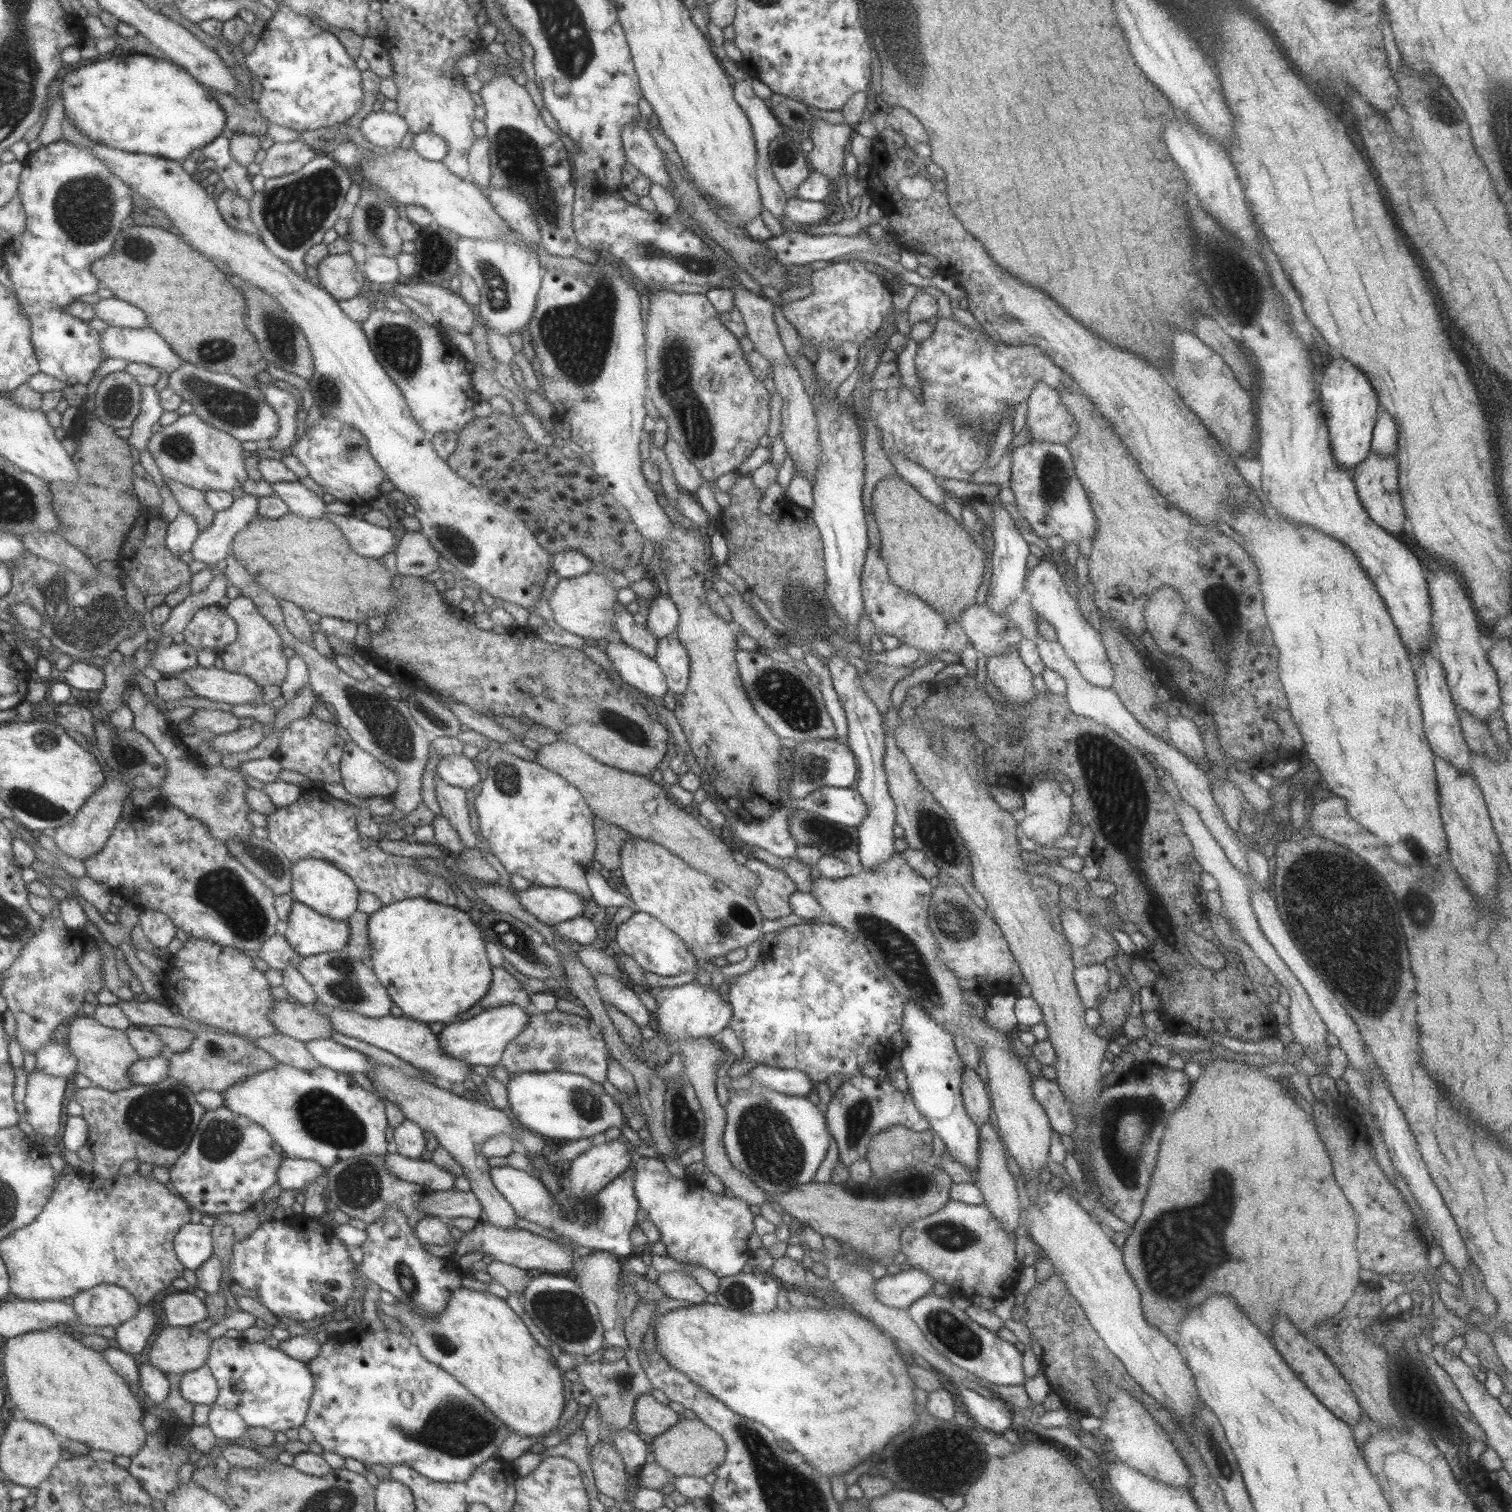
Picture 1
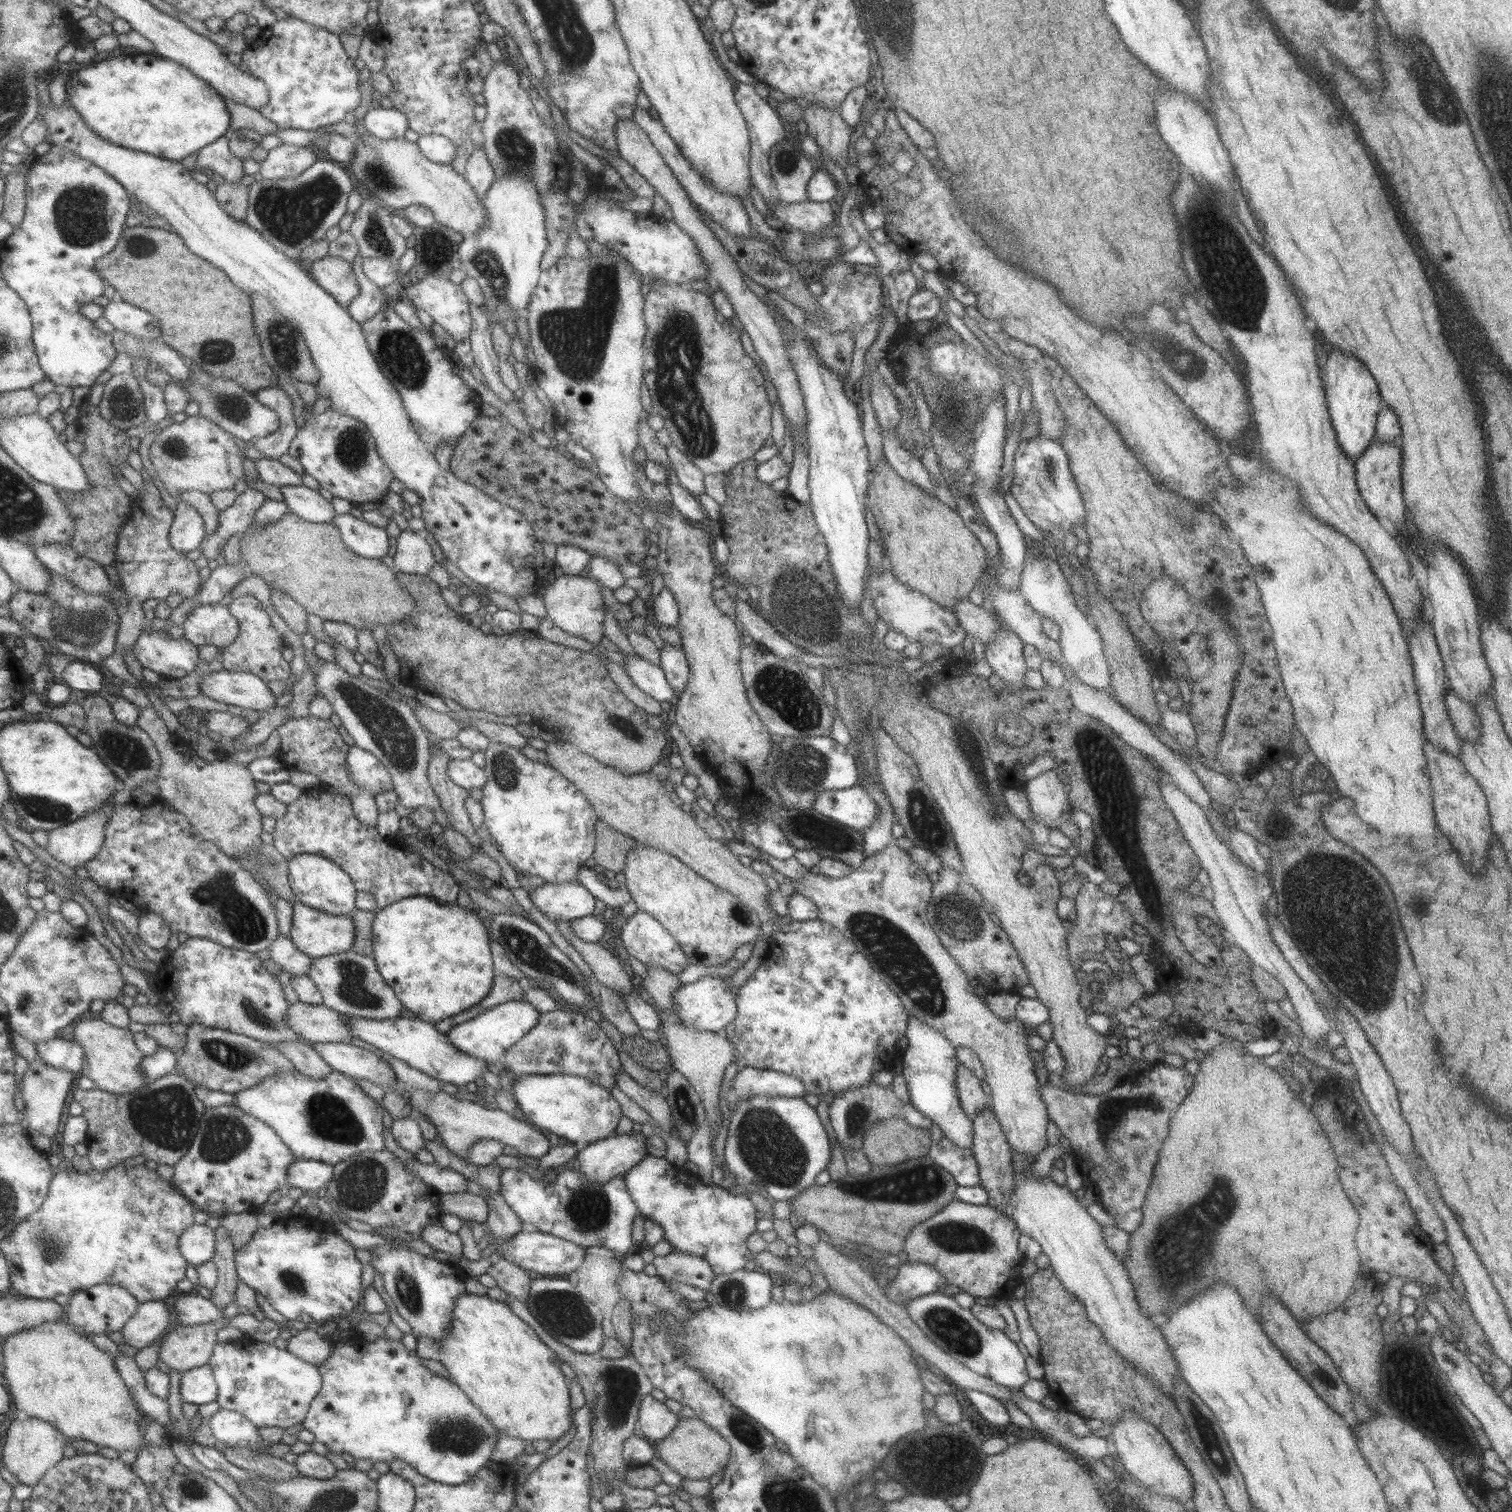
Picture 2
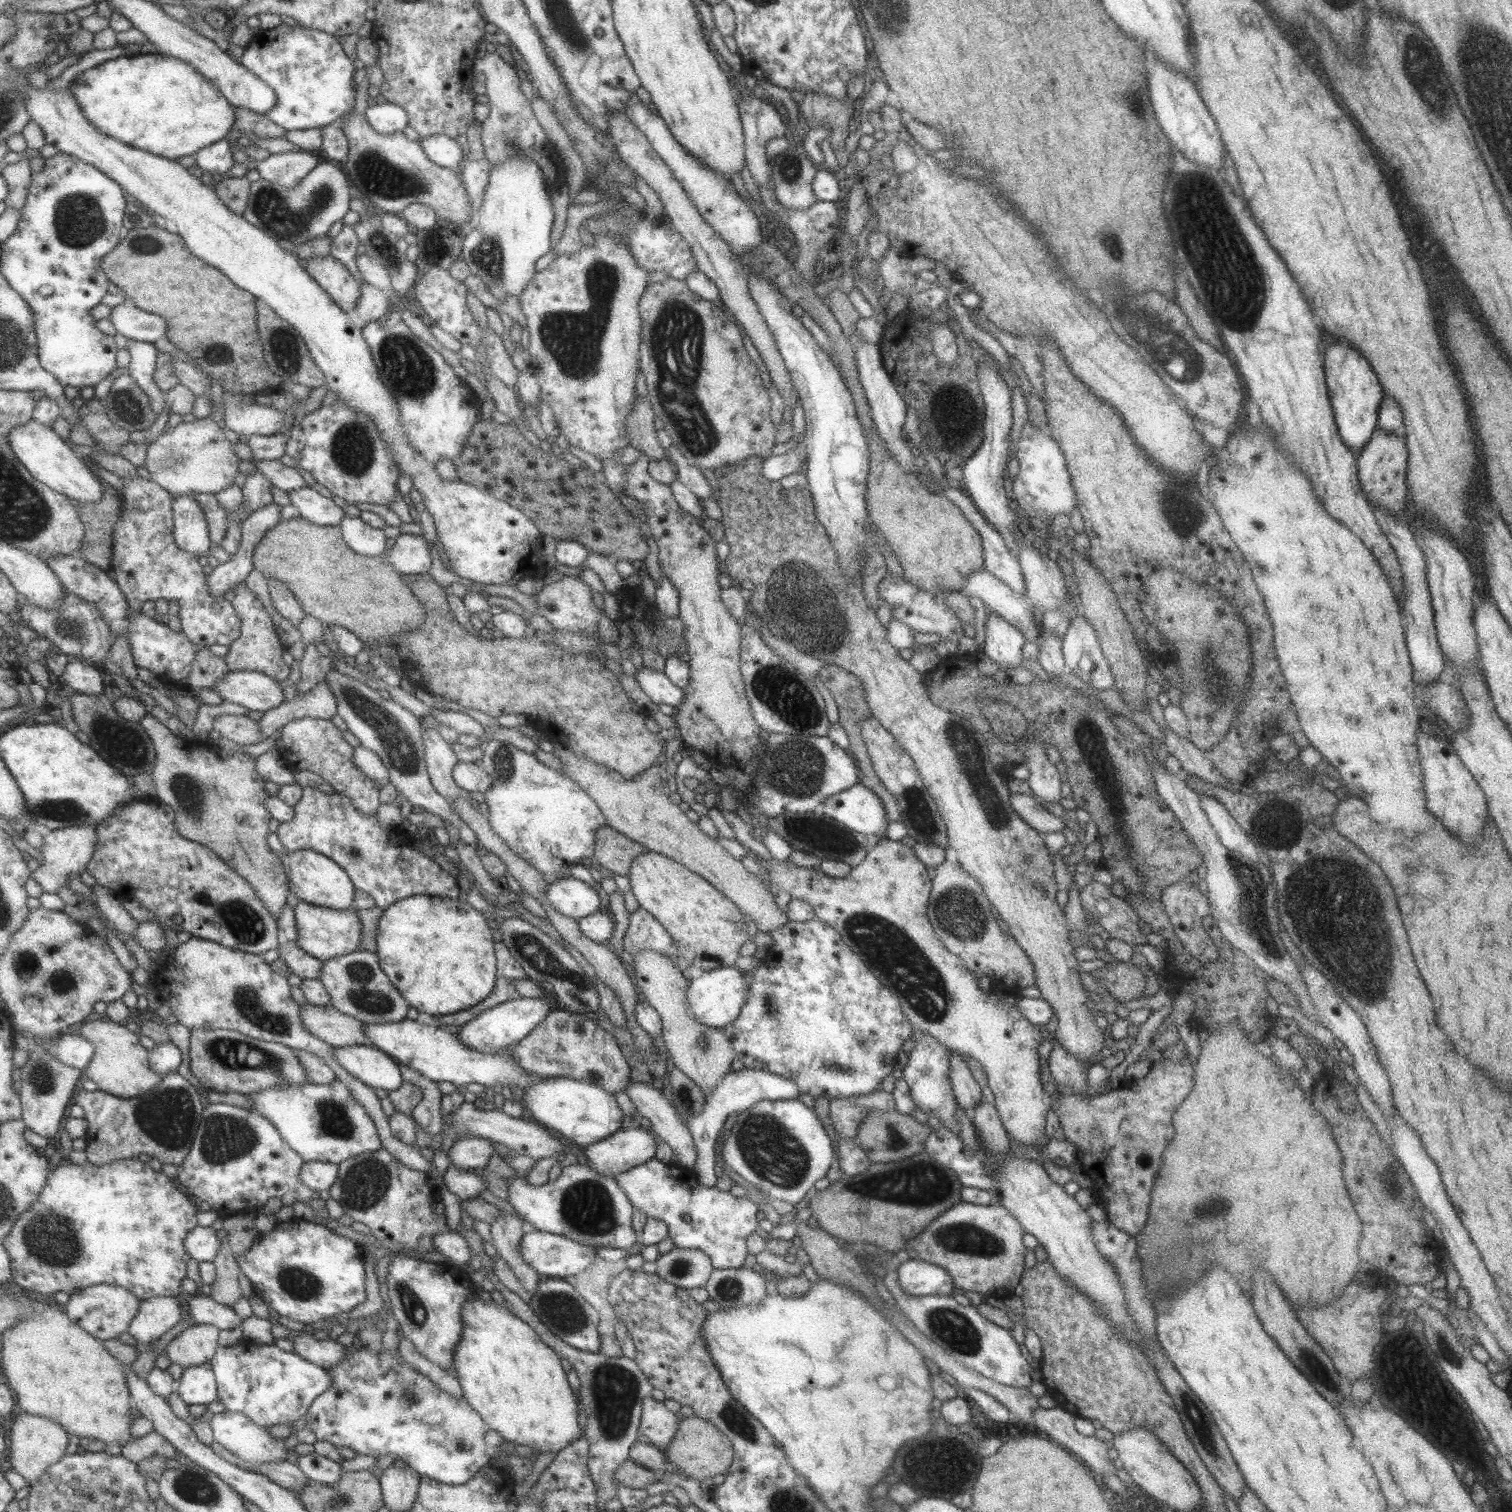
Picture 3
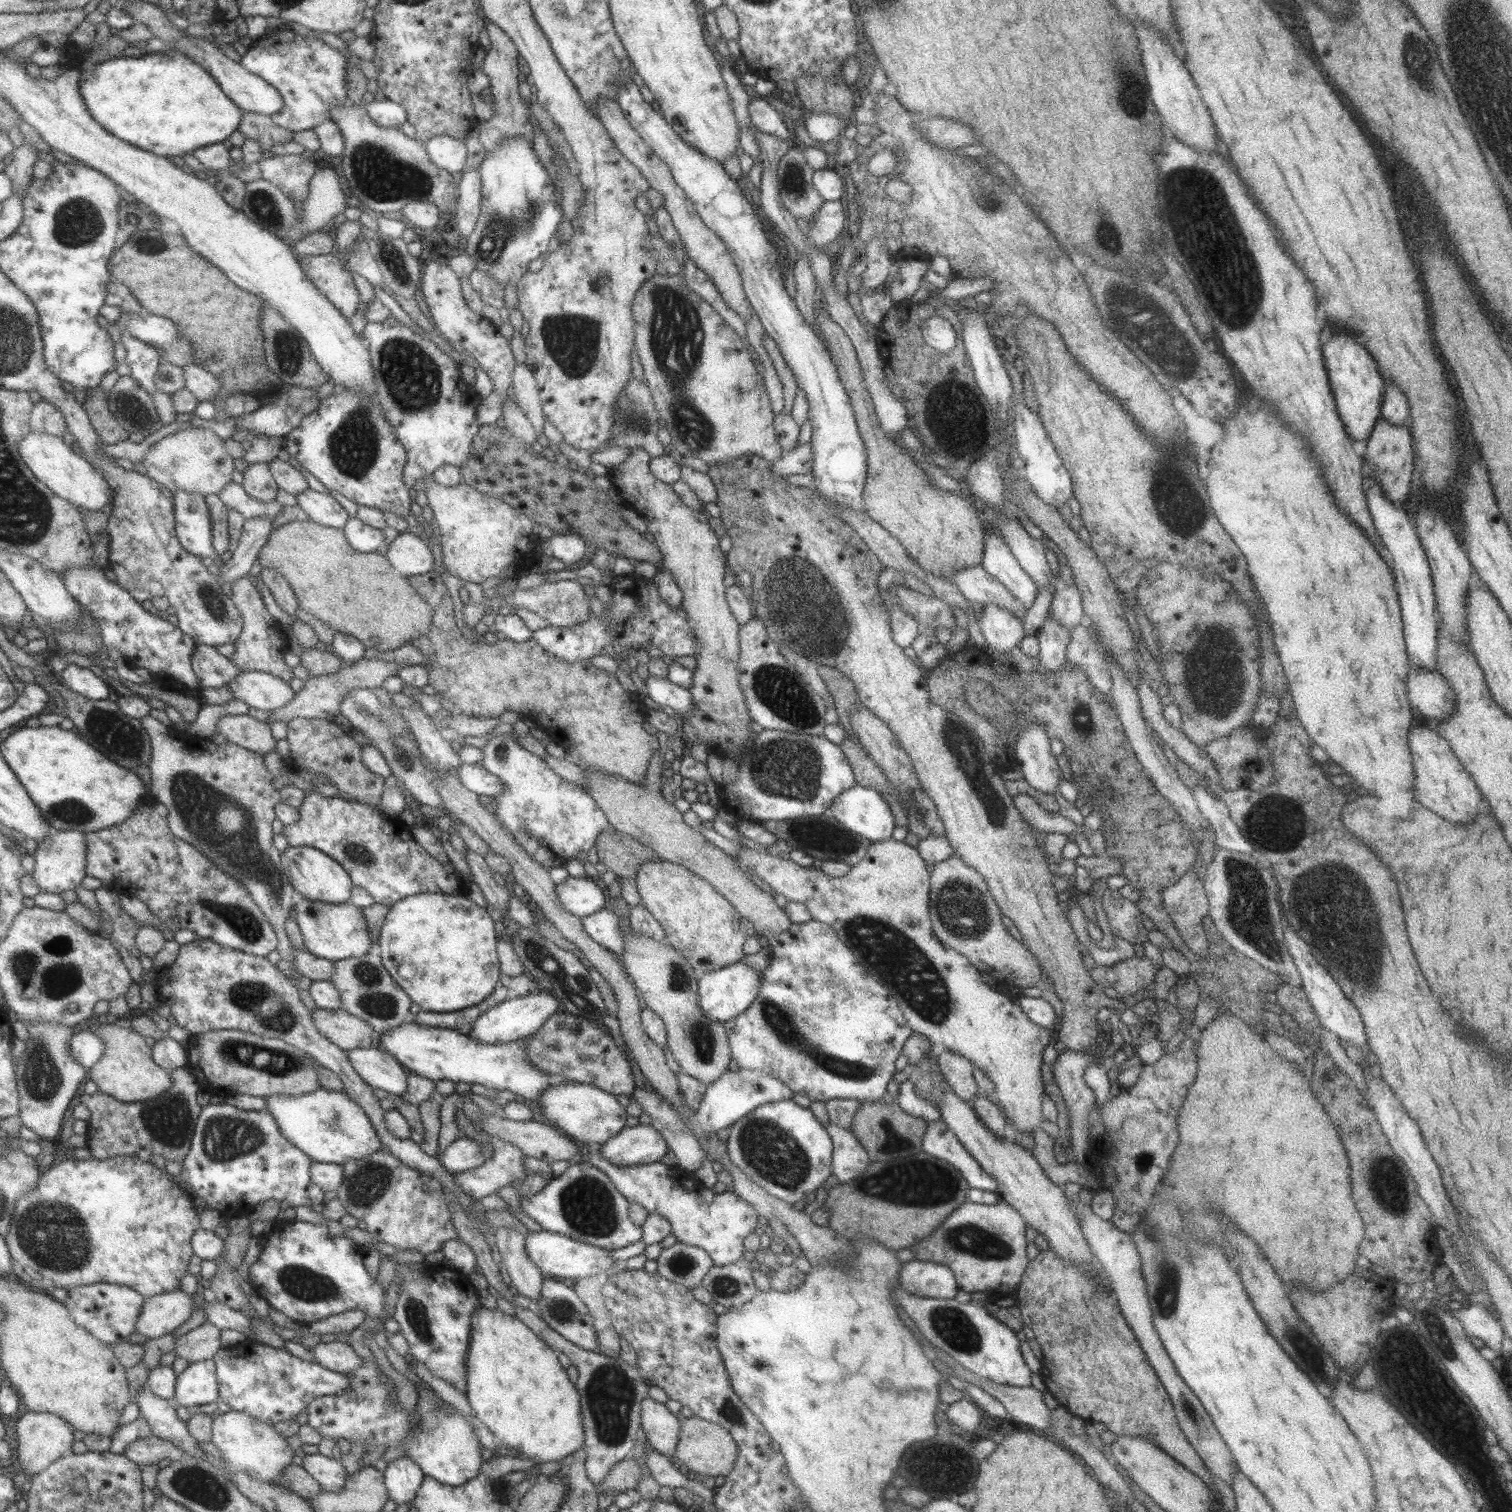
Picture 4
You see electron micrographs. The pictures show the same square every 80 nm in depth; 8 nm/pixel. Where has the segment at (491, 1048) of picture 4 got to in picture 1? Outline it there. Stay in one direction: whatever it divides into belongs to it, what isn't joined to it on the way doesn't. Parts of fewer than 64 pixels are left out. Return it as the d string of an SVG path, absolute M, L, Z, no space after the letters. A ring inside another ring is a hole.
M317 1000L311 1002L309 1005L316 1008L320 1014L324 1014L329 1024L331 1024L331 1029L338 1034L361 1040L361 1042L371 1044L371 1046L389 1052L401 1058L401 1060L407 1062L413 1068L425 1070L433 1077L442 1078L449 1082L449 1084L458 1084L463 1082L465 1078L469 1079L469 1074L471 1074L470 1069L473 1066L447 1057L441 1051L441 1047L439 1047L437 1035L431 1033L427 1023L391 1014L385 1014L381 1018L367 1018L362 1014L350 1010L341 1010L323 1005Z

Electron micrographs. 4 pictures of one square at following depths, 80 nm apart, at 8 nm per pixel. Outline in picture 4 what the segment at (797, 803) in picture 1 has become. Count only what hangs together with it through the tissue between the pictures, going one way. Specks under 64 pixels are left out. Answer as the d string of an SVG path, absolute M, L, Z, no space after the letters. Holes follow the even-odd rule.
M853 785L829 803L831 816L850 832L871 842L891 838L895 827L887 802L875 789Z

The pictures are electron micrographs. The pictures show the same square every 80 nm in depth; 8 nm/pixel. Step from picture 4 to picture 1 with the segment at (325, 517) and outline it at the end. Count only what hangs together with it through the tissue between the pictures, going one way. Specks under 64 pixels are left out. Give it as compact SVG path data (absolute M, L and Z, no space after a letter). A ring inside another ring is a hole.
M279 481L269 483L275 495L277 495L286 505L289 511L296 515L308 518L324 518L326 514L325 506L321 497L308 490L299 481Z

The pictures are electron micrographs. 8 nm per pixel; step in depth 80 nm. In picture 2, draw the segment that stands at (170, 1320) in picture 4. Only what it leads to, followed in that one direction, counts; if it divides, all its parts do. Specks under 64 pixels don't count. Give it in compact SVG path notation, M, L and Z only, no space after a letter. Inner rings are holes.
M163 1301L140 1304L139 1311L120 1330L124 1342L131 1346L132 1351L147 1348L167 1330L170 1315L174 1314L169 1313Z

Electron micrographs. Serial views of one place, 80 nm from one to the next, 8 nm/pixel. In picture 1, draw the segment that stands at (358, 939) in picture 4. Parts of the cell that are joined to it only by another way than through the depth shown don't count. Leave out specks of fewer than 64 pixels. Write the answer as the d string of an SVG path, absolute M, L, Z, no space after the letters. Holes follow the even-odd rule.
M294 900L283 934L289 946L301 957L333 952L346 945L349 938L348 921L331 920Z

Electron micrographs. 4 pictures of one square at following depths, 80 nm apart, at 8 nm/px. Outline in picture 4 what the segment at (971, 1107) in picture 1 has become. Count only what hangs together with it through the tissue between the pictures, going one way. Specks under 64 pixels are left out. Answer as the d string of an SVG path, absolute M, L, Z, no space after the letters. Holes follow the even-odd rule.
M950 1051L943 1052L936 1058L937 1066L941 1070L945 1084L953 1091L955 1097L965 1101L965 1103L975 1099L980 1092L972 1077L974 1066L971 1065L971 1062L967 1058Z

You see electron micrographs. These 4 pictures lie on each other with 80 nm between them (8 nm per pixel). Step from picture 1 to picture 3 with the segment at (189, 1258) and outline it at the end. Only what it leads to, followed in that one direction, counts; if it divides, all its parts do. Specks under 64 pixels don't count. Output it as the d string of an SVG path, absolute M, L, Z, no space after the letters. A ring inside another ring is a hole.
M196 1226L189 1231L184 1241L189 1258L197 1262L212 1262L219 1252L220 1241L216 1237L216 1230L212 1227Z

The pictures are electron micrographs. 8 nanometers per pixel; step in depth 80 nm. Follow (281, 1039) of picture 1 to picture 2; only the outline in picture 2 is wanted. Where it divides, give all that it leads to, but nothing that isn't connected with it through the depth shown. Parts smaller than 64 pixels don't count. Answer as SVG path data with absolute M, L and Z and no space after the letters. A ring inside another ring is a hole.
M277 1042L271 1044L273 1049L279 1051L281 1055L285 1055L287 1060L291 1061L291 1065L295 1067L295 1071L303 1074L309 1078L321 1079L325 1075L333 1071L327 1063L317 1055L317 1052L301 1042Z

